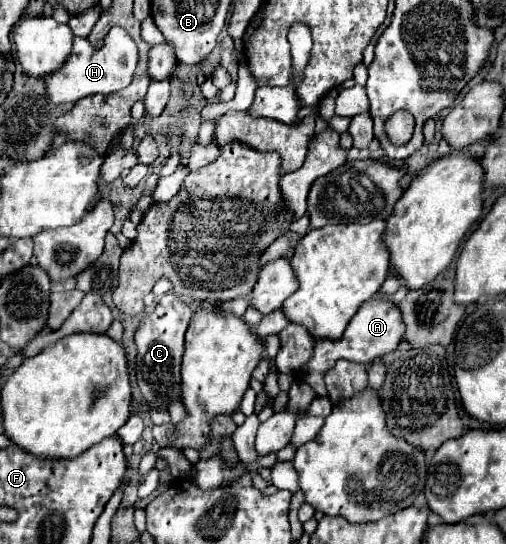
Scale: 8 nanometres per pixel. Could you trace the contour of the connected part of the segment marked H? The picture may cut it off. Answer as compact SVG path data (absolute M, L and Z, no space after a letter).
M113 28L105 38L103 48L99 50L93 48L87 38L73 38L73 52L69 54L69 60L57 72L51 72L47 78L43 78L45 94L55 104L77 102L91 94L111 94L125 88L131 82L135 68L137 46L123 28Z

